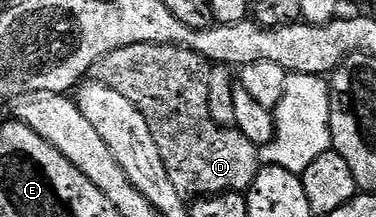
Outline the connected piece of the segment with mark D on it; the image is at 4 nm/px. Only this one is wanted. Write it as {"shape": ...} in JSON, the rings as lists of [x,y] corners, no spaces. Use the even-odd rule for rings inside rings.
{"shape":[[[131,45],[122,47],[112,52],[111,60],[115,61],[138,61],[136,67],[145,85],[132,85],[129,88],[128,77],[124,73],[117,75],[114,85],[137,102],[154,99],[154,111],[145,112],[149,127],[155,137],[158,149],[165,162],[166,171],[178,191],[178,195],[185,199],[199,199],[201,197],[216,197],[219,193],[244,193],[251,187],[257,173],[260,172],[260,150],[253,141],[246,139],[239,129],[229,127],[223,129],[220,125],[212,122],[208,114],[208,72],[209,62],[199,57],[194,51],[182,49],[178,45]]]}

